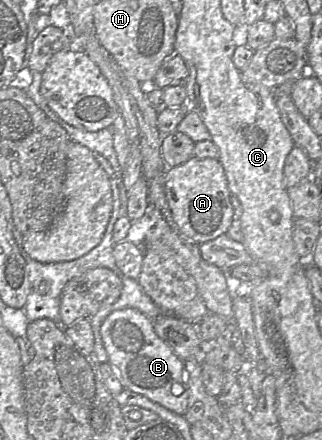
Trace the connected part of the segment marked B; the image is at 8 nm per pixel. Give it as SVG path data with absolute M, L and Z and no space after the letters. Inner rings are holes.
M136 309L112 312L100 328L108 363L116 370L125 389L143 395L168 410L184 416L188 407L189 372L184 362L154 331L152 319ZM179 383L184 392L174 396L172 386Z

